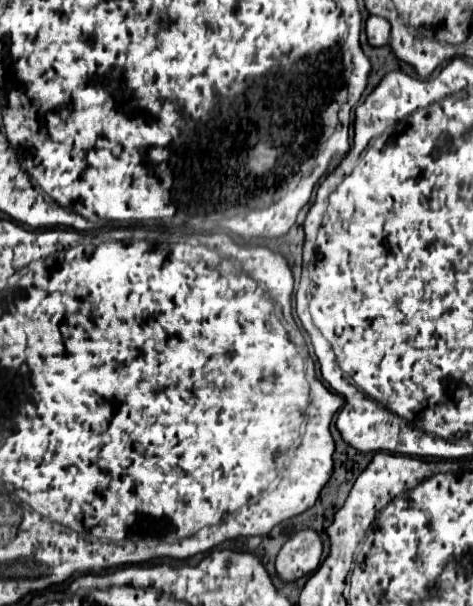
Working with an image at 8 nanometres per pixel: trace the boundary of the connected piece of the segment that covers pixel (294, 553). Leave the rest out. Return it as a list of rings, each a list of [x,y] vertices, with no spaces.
[[[299,530],[281,548],[275,570],[281,582],[295,582],[301,576],[313,574],[319,568],[323,544],[315,530]]]

